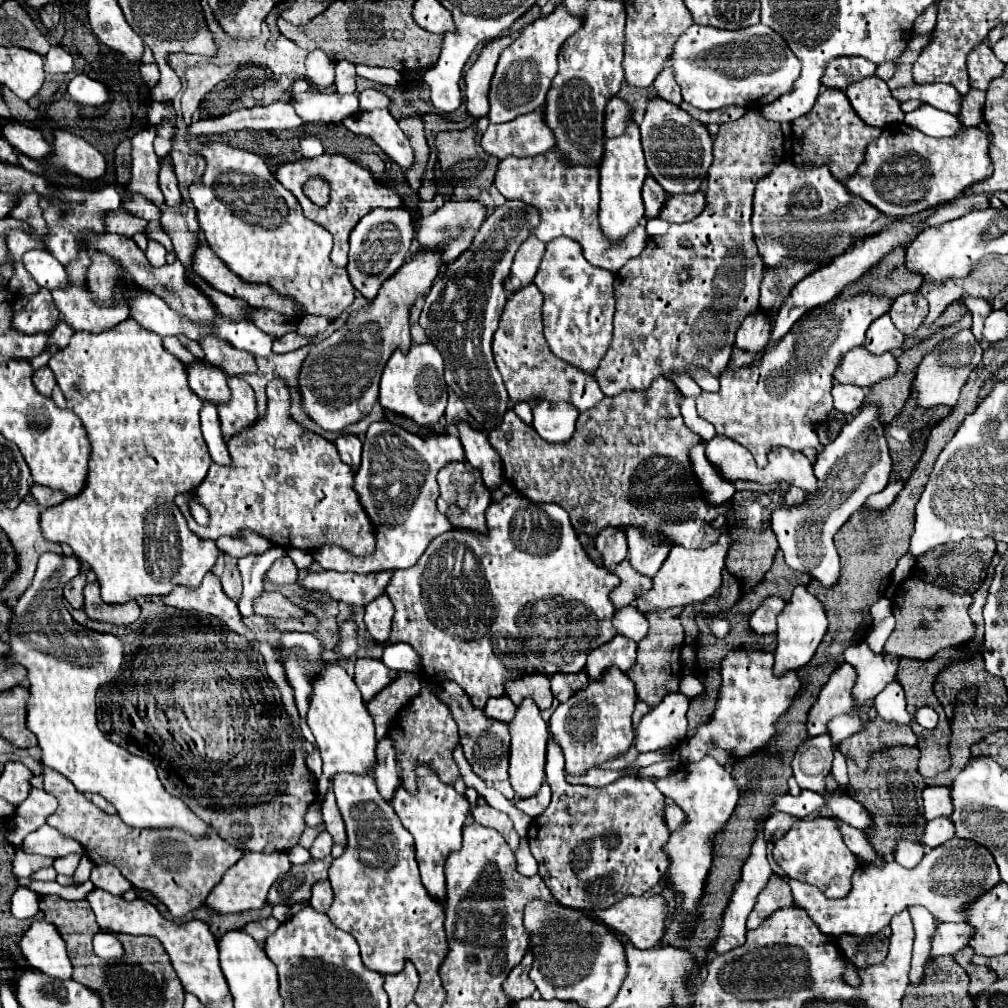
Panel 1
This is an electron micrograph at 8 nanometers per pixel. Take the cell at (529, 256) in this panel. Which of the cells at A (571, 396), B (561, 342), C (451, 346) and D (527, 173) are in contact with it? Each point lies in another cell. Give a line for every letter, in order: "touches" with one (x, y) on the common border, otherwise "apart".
A: touches (520, 289)
B: touches (540, 262)
C: touches (512, 262)
D: touches (539, 239)

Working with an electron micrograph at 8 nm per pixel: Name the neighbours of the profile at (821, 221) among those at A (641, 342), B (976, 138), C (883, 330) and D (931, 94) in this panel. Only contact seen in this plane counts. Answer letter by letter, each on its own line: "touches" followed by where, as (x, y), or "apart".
A: touches (752, 212)
B: touches (864, 199)
C: apart
D: apart

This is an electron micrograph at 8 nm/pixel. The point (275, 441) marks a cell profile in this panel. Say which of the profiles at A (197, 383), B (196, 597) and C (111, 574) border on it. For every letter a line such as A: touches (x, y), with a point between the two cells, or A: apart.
A: apart
B: apart
C: touches (182, 513)

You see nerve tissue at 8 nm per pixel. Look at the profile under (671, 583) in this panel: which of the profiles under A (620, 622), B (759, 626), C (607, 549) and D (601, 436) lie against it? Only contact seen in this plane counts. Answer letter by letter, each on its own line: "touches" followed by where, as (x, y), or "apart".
A: touches (639, 611)
B: apart
C: apart
D: touches (699, 548)

